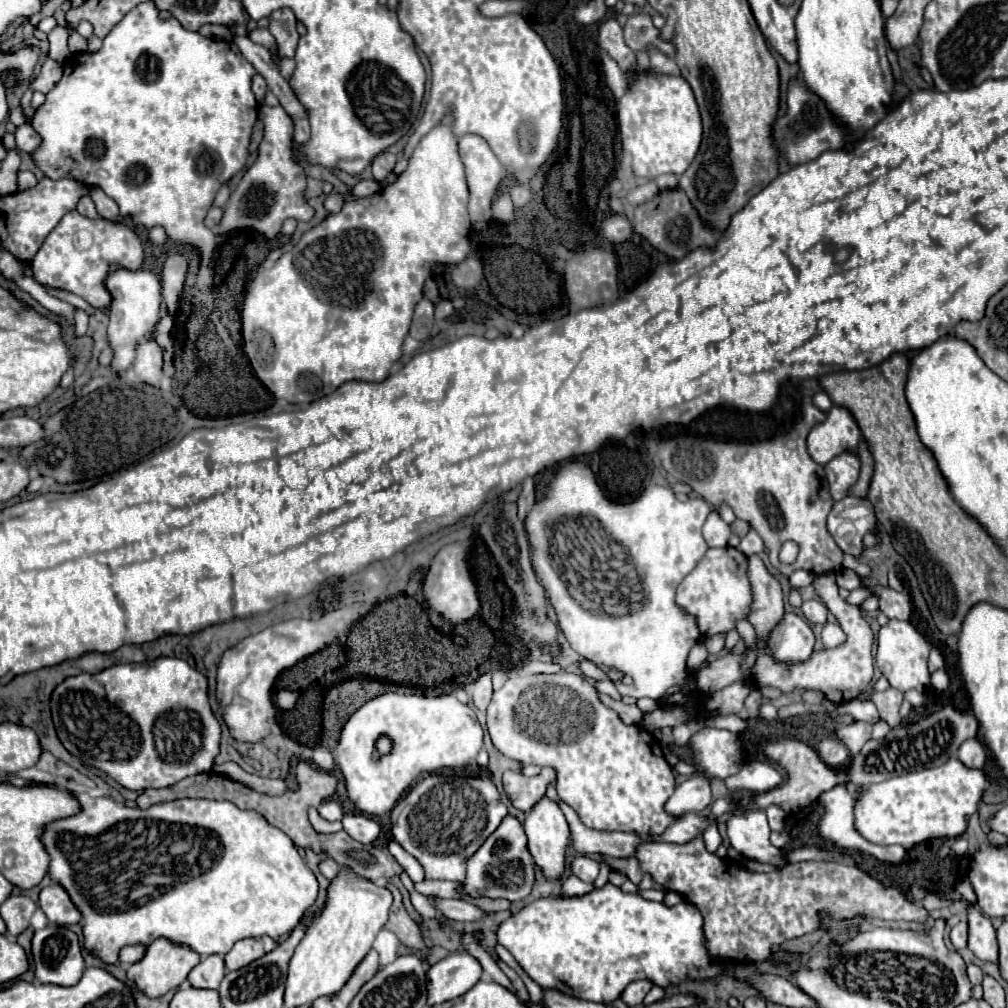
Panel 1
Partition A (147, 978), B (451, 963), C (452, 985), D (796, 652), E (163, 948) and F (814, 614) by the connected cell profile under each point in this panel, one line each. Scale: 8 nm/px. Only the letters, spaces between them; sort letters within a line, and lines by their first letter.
A E
B C
D
F

